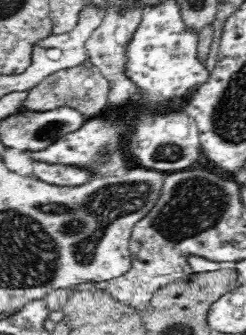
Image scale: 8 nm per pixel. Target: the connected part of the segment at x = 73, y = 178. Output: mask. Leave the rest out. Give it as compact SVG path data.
M33 161L32 170L38 179L58 186L79 186L84 184L88 177L96 177L85 167L74 167L61 163Z

